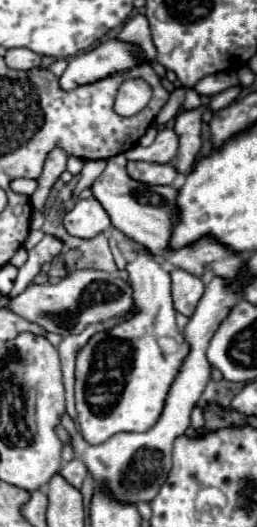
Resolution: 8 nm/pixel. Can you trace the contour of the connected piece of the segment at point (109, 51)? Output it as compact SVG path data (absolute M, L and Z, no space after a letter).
M107 40L89 52L73 56L65 72L59 76L59 86L63 90L73 90L77 86L91 84L105 76L111 76L113 72L135 68L139 66L139 60L133 52L135 48L135 44Z

